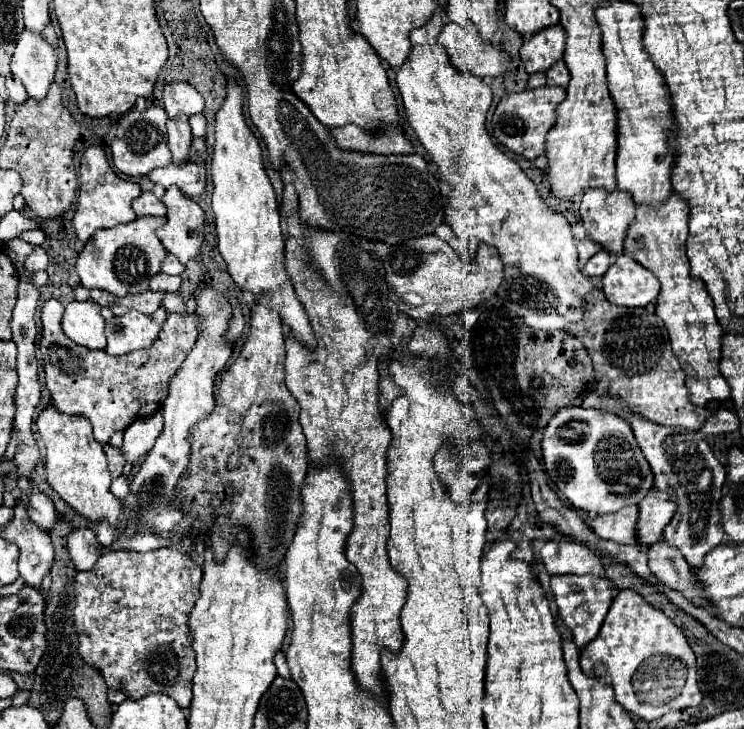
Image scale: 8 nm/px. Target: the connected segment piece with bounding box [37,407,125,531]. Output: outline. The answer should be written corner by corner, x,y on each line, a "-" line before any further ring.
47,407
37,417
37,429
41,441
47,447
45,457
47,483
57,491
57,495
83,519
93,523
107,521
117,531
123,531
125,529
125,523
121,521
123,505
109,491
111,475
105,463
105,451
103,445
93,439
89,423
85,423
85,419
69,419
69,415
57,415
53,407

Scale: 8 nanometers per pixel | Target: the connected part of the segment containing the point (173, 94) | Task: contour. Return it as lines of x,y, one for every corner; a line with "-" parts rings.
165,83
161,101
169,117
177,117
179,113
185,113
187,117
203,113
203,97
189,83

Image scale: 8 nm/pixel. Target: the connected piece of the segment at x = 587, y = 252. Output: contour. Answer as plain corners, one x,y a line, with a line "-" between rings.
581,239
577,241
577,251
579,251
579,269
583,269
583,265
587,263
587,259
591,259
601,247
597,243
593,243
591,239

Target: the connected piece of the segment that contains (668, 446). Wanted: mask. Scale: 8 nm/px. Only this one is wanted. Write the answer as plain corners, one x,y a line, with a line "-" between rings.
629,415
627,421
655,475
653,487
667,491
677,503
677,511
663,531
665,541
675,545
693,569
701,567
703,557
723,541
721,527
717,527
717,503
721,499
725,467
715,459
709,443
697,431
689,433
679,427
663,427
639,415

